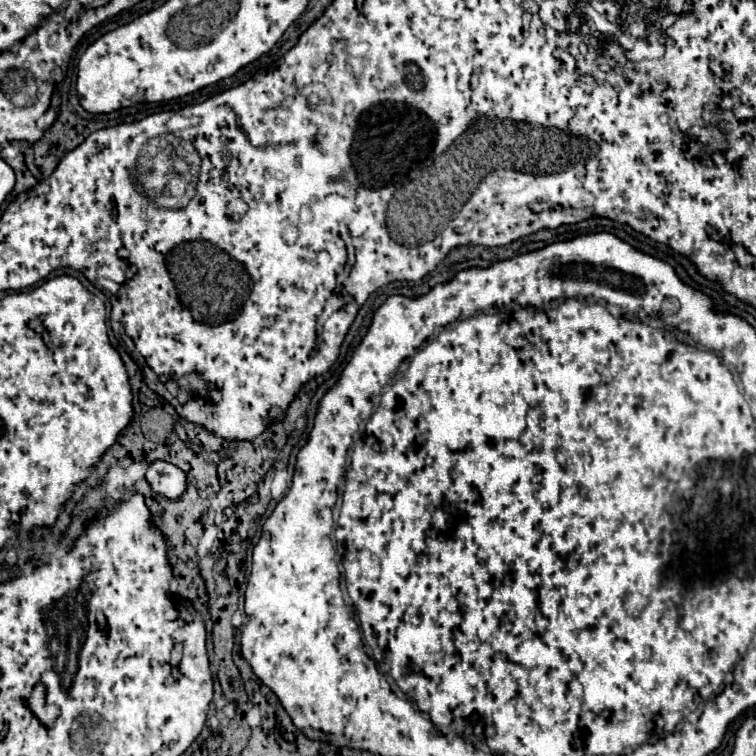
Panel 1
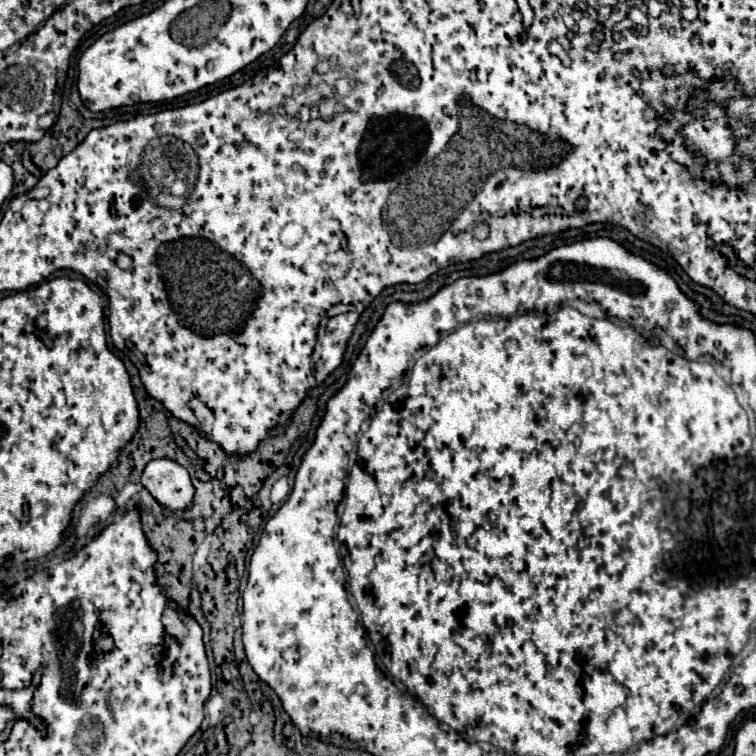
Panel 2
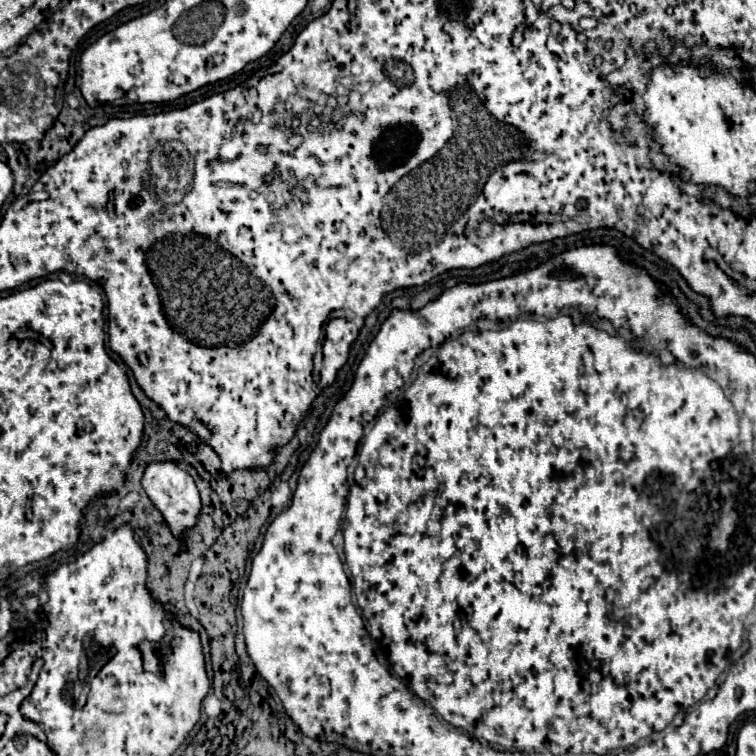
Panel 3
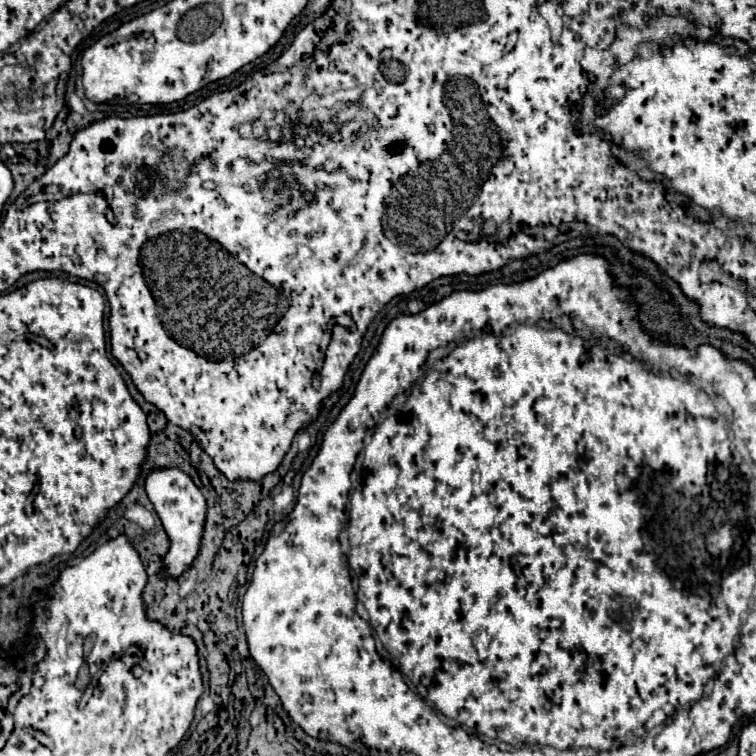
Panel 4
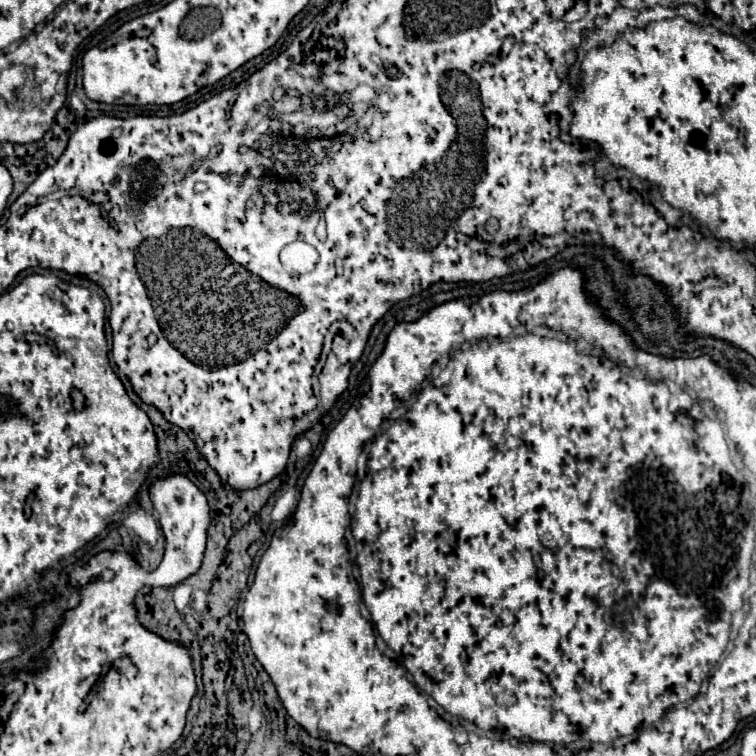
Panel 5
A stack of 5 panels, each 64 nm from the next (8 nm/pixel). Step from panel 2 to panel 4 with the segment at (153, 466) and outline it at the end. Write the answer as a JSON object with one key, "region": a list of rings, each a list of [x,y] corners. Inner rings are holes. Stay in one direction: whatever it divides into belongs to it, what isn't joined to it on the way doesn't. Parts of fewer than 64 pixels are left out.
{"region":[[[178,468],[150,472],[146,478],[146,494],[154,504],[154,510],[170,538],[170,550],[162,570],[170,570],[170,580],[180,578],[194,564],[194,558],[200,550],[202,530],[206,520],[206,500],[198,490],[198,486],[190,480],[190,476]]]}

